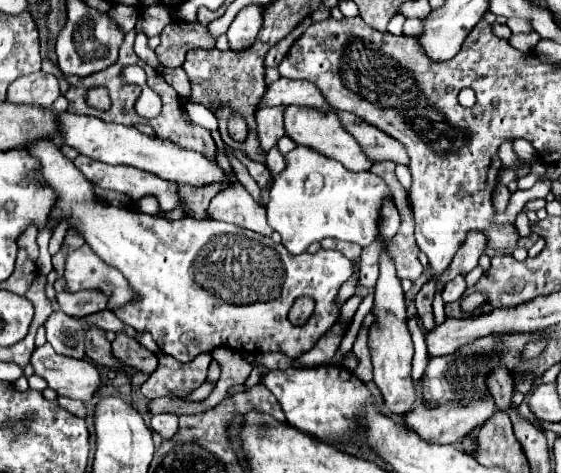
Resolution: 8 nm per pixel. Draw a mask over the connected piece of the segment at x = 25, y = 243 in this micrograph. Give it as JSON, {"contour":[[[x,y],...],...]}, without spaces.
{"contour":[[[29,227],[29,229],[19,237],[17,245],[19,245],[19,247],[23,247],[23,249],[29,253],[31,261],[37,261],[39,247],[37,247],[37,229],[35,229],[35,227]]]}

